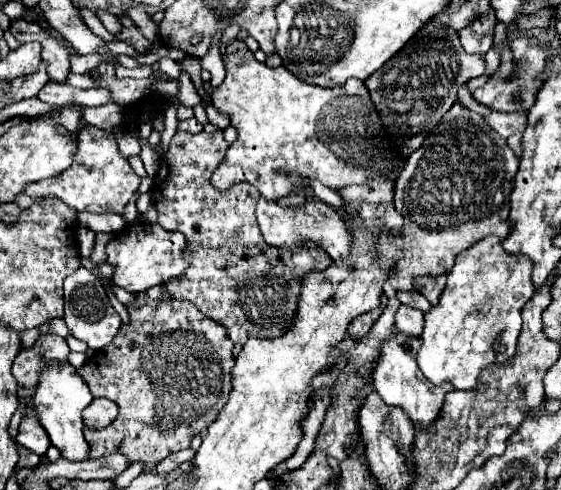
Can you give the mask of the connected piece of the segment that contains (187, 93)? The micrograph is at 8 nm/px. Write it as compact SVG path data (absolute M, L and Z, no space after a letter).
M177 61L179 69L181 69L181 75L179 75L179 91L175 95L175 99L181 103L181 105L187 105L187 107L195 107L201 103L201 97L199 93L193 89L193 81L189 77L189 73L181 67L181 61Z

